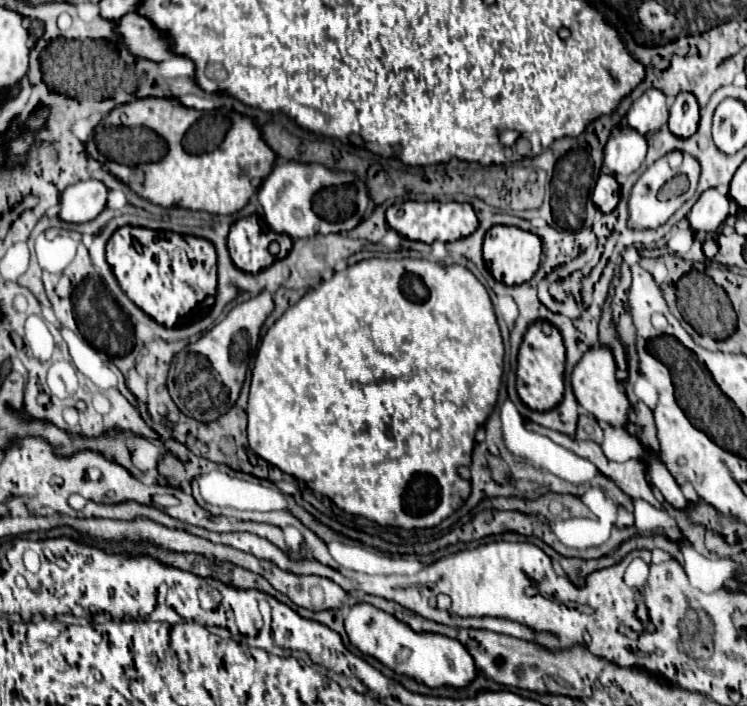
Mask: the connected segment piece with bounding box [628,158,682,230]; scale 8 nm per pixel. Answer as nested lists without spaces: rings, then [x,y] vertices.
[[[656,160],[654,166],[650,166],[634,184],[630,192],[630,216],[628,226],[632,230],[654,230],[660,228],[680,206],[678,198],[674,200],[658,200],[658,190],[674,176],[674,172],[668,168],[668,162]]]

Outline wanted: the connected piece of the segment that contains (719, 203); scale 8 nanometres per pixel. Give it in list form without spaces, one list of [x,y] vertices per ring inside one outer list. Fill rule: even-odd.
[[[714,188],[706,190],[690,210],[690,216],[688,216],[690,228],[696,234],[700,234],[700,232],[704,232],[704,234],[716,232],[718,226],[728,216],[728,206],[730,206],[728,196],[718,194],[718,190],[714,190]]]

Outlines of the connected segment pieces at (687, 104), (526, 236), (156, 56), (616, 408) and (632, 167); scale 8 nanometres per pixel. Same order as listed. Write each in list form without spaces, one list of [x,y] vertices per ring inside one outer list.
[[[680,92],[670,108],[668,128],[678,138],[690,138],[698,130],[698,102],[690,92]]]
[[[492,226],[486,232],[484,262],[490,270],[490,274],[498,282],[504,282],[508,286],[524,284],[526,280],[530,280],[538,272],[540,260],[542,260],[542,240],[536,234],[516,228],[516,226]]]
[[[138,12],[122,16],[118,20],[116,32],[120,34],[120,40],[126,50],[138,58],[164,62],[176,56],[172,50],[174,42],[170,40],[170,36],[154,28],[154,24],[150,24],[150,20],[146,20]]]
[[[600,344],[596,348],[590,348],[590,352],[582,356],[582,360],[574,366],[574,372],[572,372],[572,390],[578,404],[584,410],[588,410],[598,422],[628,430],[630,418],[634,414],[634,406],[616,378],[616,362],[614,362],[614,352],[610,346]]]
[[[630,130],[610,136],[606,144],[604,164],[614,176],[628,176],[636,172],[646,156],[646,136]]]

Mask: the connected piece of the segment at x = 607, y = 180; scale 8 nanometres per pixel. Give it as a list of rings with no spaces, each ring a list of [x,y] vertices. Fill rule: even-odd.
[[[600,174],[596,180],[594,192],[592,192],[592,202],[596,208],[600,208],[604,214],[612,212],[620,200],[620,186],[612,174]]]

